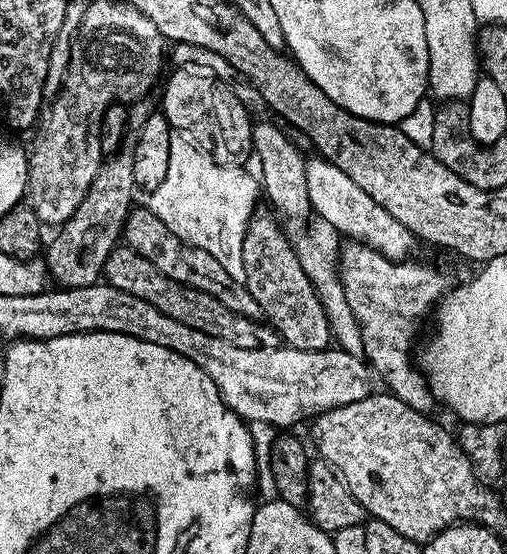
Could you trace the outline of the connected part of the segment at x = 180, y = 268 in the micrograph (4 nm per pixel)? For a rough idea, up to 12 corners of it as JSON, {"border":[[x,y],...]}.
{"border":[[148,207],[132,208],[127,247],[166,278],[261,315],[244,280],[214,254],[178,239]]}

